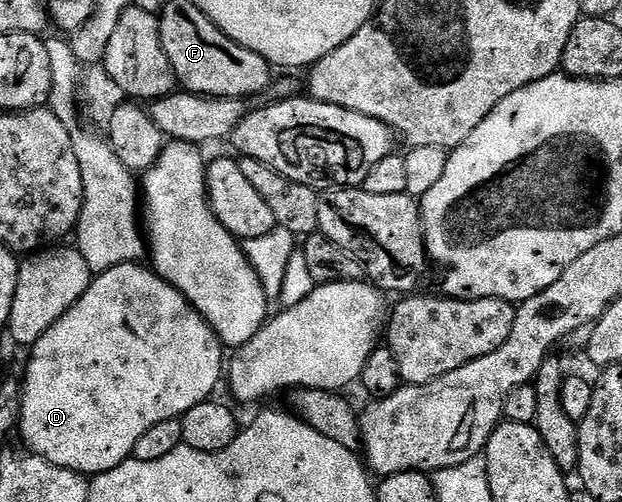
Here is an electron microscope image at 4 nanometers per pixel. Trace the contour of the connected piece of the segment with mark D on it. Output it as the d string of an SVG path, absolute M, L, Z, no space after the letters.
M141 263L121 264L107 272L99 272L90 281L90 285L83 292L83 296L59 318L46 333L29 349L30 361L26 364L26 380L22 386L22 413L18 419L18 432L27 444L29 451L35 456L44 458L61 468L67 468L87 478L93 478L123 464L134 455L136 441L140 439L152 426L159 422L177 420L192 406L200 406L211 399L210 396L218 388L218 383L224 380L224 345L218 340L212 326L186 300L185 294L174 288L168 281L163 280L156 271L149 267L141 268Z

